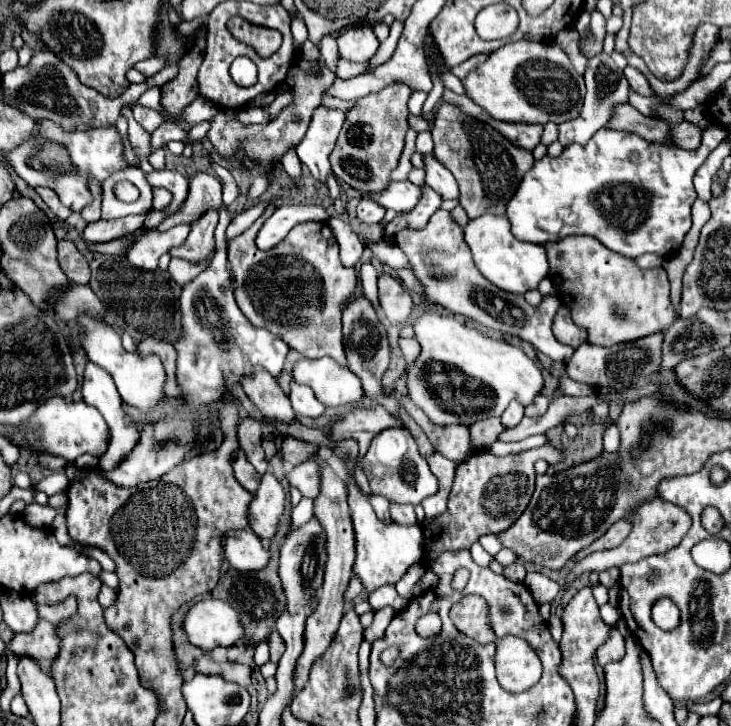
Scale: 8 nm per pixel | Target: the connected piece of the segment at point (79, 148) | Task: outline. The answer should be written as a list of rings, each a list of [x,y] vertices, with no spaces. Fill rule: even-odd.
[[[37,119],[35,123],[37,123],[37,133],[33,135],[33,139],[23,141],[13,151],[9,151],[7,153],[7,163],[13,167],[13,171],[27,185],[31,185],[31,187],[47,187],[47,189],[55,191],[57,197],[61,199],[61,203],[67,205],[69,209],[73,209],[73,213],[81,213],[87,205],[93,203],[93,193],[89,189],[91,179],[103,183],[115,171],[131,167],[127,157],[125,157],[123,137],[121,137],[121,133],[117,131],[115,125],[105,125],[105,127],[97,127],[97,129],[89,129],[89,131],[65,131],[61,125],[57,125],[55,121],[49,121],[49,119]],[[45,143],[61,143],[69,153],[73,171],[69,171],[69,173],[53,173],[51,169],[33,169],[29,163],[33,159],[37,159],[37,155],[43,151]]]

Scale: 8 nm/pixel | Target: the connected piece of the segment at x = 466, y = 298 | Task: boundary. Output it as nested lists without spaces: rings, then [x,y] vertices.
[[[439,209],[423,229],[405,229],[399,235],[399,249],[407,255],[415,279],[423,289],[423,297],[431,303],[443,305],[445,309],[465,315],[489,329],[497,329],[507,335],[517,335],[523,341],[529,341],[537,351],[551,357],[553,361],[567,363],[573,355],[573,349],[559,343],[551,333],[551,323],[555,315],[553,295],[545,295],[537,307],[531,307],[523,295],[507,293],[479,273],[473,263],[471,251],[463,241],[463,229],[455,223],[449,211]]]

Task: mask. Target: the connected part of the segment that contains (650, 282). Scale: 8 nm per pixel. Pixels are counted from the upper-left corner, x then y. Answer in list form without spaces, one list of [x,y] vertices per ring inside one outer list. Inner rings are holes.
[[[571,235],[543,247],[549,261],[549,279],[561,303],[571,311],[573,323],[587,331],[589,343],[611,347],[661,333],[677,321],[665,269],[641,269],[633,259],[609,251],[589,235]]]

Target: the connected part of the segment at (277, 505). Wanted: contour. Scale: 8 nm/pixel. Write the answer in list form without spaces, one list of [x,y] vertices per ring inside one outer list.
[[[265,473],[249,505],[247,519],[249,519],[251,531],[257,537],[269,541],[277,531],[279,517],[283,515],[283,507],[285,507],[285,491],[281,483],[271,473]]]

